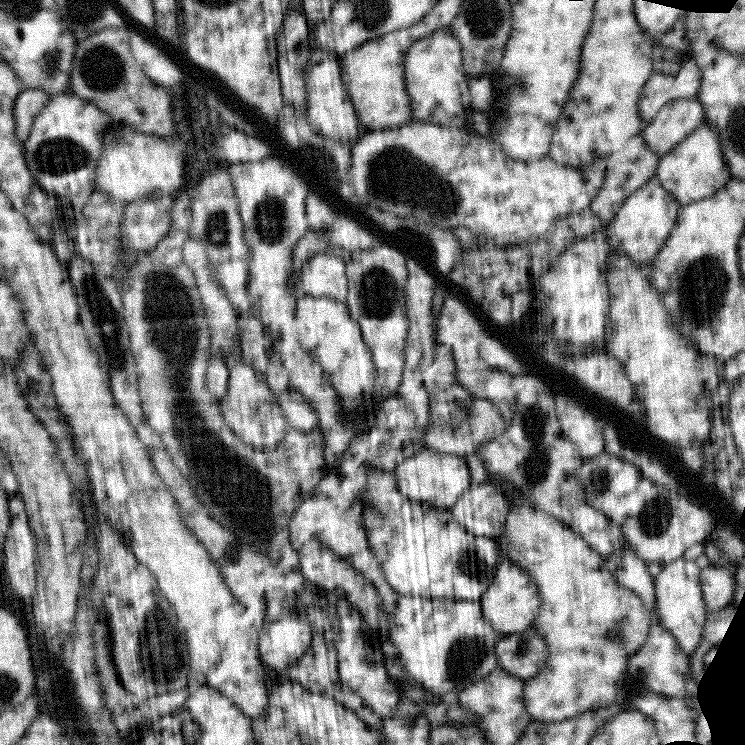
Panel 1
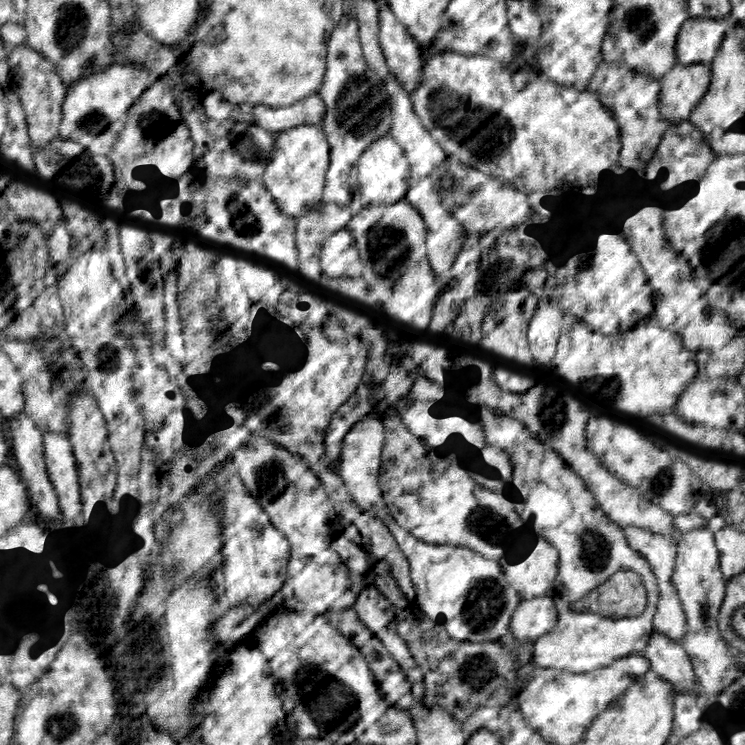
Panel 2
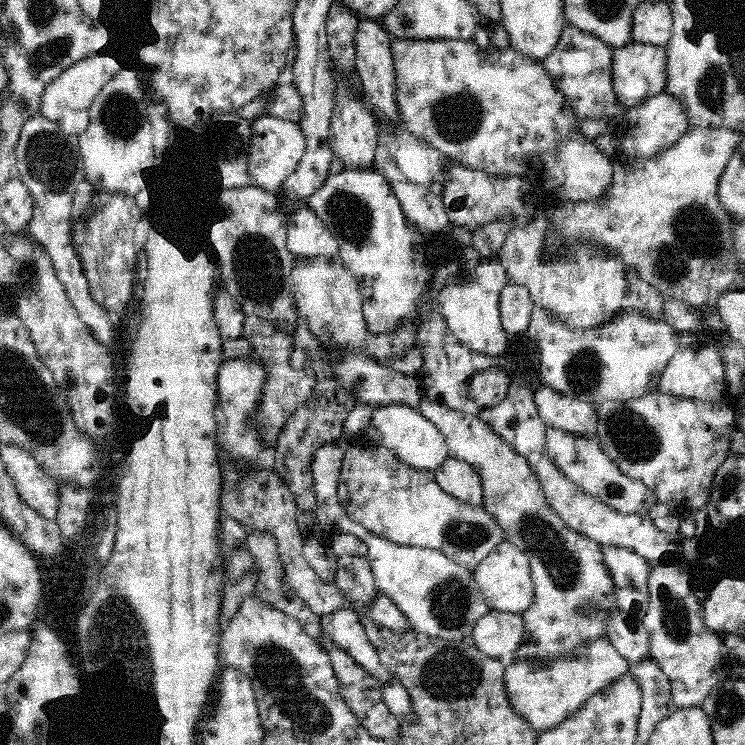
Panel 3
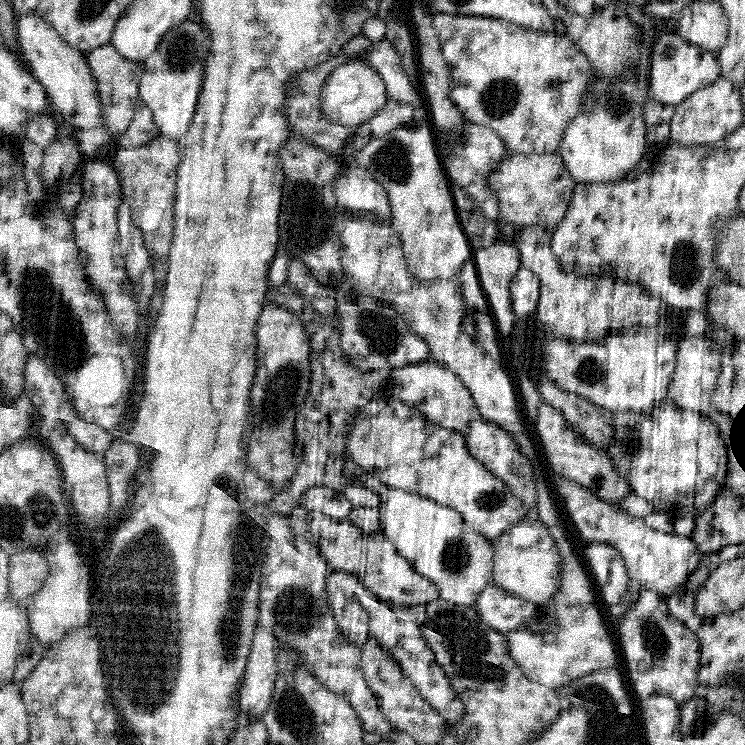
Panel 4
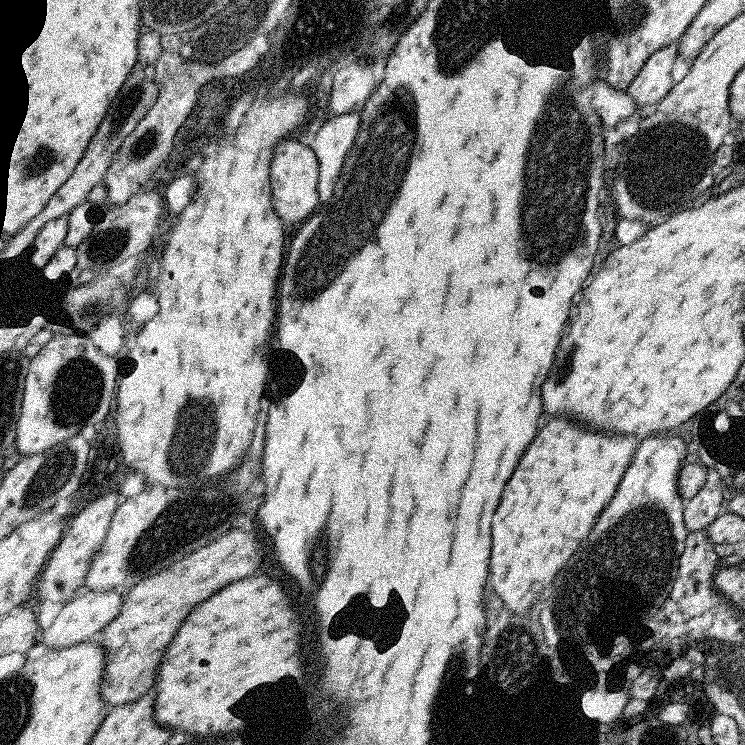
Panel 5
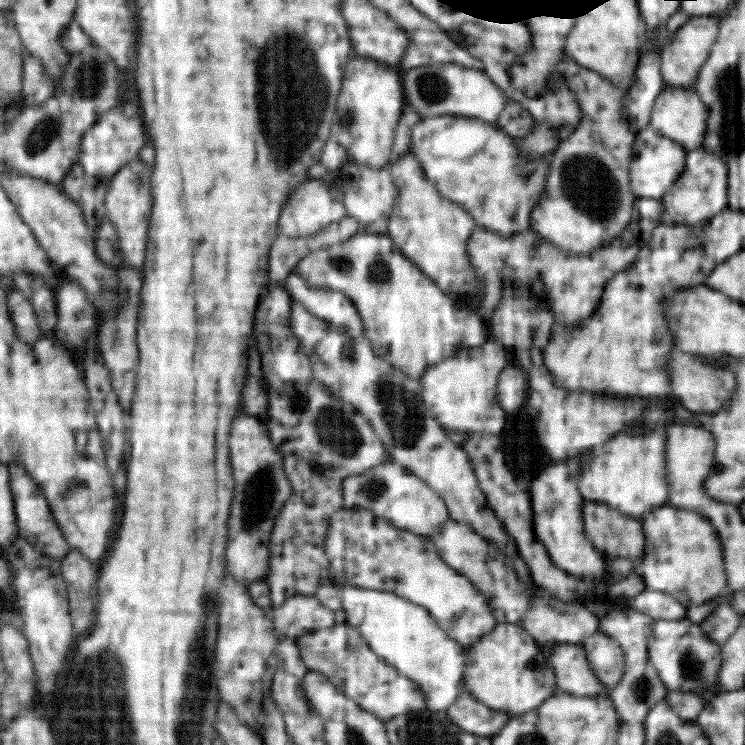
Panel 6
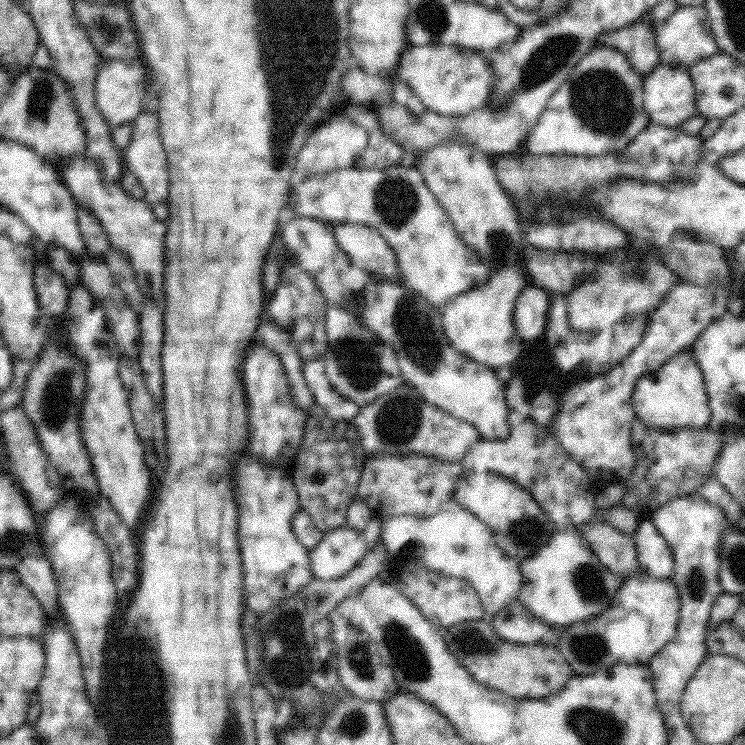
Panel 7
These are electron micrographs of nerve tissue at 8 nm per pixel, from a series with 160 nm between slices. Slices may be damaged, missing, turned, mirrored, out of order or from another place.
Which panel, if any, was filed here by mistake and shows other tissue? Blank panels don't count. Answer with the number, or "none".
5

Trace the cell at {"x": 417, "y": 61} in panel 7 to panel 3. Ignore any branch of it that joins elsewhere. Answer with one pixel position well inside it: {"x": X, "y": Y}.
{"x": 493, "y": 110}

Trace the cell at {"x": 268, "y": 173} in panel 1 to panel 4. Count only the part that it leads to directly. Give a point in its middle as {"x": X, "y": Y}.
{"x": 353, "y": 94}

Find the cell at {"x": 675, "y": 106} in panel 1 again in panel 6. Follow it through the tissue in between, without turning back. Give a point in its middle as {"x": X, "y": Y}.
{"x": 658, "y": 162}

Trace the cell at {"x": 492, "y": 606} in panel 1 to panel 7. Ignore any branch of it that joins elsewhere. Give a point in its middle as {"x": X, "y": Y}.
{"x": 564, "y": 584}

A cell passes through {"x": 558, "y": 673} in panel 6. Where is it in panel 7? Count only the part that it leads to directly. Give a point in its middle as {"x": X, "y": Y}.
{"x": 617, "y": 551}

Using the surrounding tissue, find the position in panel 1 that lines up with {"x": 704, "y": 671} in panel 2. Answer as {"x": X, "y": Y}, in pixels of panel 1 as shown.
{"x": 691, "y": 706}

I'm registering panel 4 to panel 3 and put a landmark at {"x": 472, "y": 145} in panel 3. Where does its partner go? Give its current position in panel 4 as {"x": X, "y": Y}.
{"x": 509, "y": 127}

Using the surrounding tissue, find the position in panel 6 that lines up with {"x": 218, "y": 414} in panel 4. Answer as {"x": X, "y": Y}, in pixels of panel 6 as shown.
{"x": 193, "y": 532}

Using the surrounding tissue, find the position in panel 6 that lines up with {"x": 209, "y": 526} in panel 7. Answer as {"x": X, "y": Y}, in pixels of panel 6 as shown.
{"x": 177, "y": 582}

